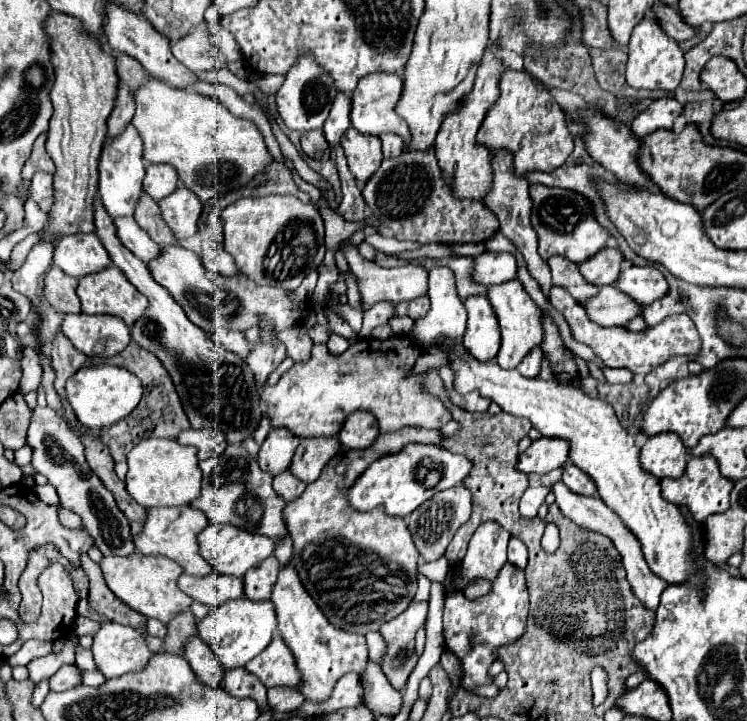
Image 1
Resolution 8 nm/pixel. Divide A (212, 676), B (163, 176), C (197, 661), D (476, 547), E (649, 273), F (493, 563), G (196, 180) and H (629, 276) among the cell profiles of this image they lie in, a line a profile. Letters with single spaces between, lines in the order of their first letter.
A C
B
D F
E H
G

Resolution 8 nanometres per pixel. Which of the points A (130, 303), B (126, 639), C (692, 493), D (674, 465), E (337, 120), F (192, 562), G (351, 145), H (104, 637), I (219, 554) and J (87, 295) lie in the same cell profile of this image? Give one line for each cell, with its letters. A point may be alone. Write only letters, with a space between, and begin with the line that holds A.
A J
B H
C
D
E
F
G
I

